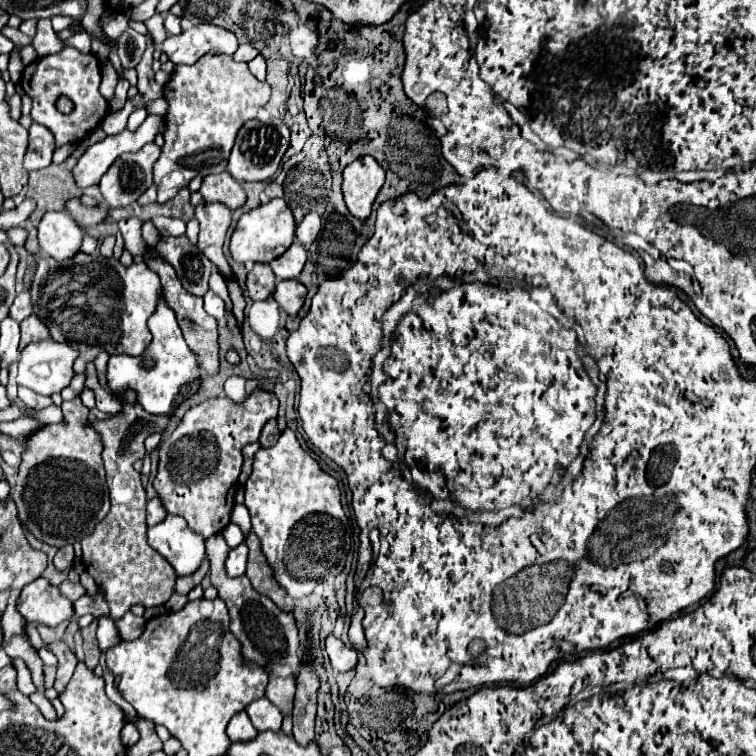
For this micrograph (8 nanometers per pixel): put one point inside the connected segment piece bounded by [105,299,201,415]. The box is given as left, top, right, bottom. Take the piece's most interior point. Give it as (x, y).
(157, 376)

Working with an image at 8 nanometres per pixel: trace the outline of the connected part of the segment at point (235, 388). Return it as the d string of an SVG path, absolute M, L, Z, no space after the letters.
M229 377L227 381L225 381L225 395L227 397L231 397L231 401L241 401L243 403L243 399L247 397L247 393L245 393L245 379L243 377Z

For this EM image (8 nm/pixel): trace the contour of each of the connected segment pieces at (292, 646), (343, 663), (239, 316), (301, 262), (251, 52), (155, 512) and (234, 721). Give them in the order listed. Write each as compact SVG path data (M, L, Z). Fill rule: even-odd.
M221 533L209 537L205 541L209 549L209 563L211 563L211 583L219 589L219 597L225 601L231 617L231 633L243 645L243 657L265 667L269 673L269 685L265 697L279 707L281 713L291 713L293 709L293 695L295 695L295 675L299 671L299 635L293 613L281 611L269 597L257 593L247 577L231 579L225 571L225 557L229 547Z
M333 633L327 635L325 639L325 651L331 659L331 665L335 671L345 673L349 669L353 669L357 665L357 651L353 647L347 647L339 637L335 637Z
M229 281L227 283L227 287L229 287L229 297L231 297L231 303L233 303L233 315L235 315L235 319L237 319L237 326L240 328L243 325L244 320L244 309L246 307L245 297L243 295L243 291L239 289L239 285L237 285L237 281Z
M293 243L281 257L273 259L269 265L277 279L295 279L307 263L307 249L301 243Z
M239 45L239 49L233 53L233 59L235 59L235 61L245 61L245 63L249 63L249 61L255 59L257 55L259 55L259 51L253 49L251 45Z
M159 497L151 499L151 501L147 503L147 525L157 525L157 523L161 523L165 517L167 517L167 511L165 511L161 499L159 499Z
M245 710L234 715L227 727L227 735L232 742L249 741L257 734Z

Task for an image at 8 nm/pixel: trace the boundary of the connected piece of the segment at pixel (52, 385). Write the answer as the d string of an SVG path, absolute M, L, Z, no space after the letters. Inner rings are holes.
M51 337L45 339L43 343L31 343L21 351L21 359L19 359L19 371L17 371L17 383L23 387L33 389L39 395L53 395L53 393L61 393L61 389L65 389L75 371L73 371L73 363L77 359L77 351L73 347L67 347L67 343L55 343Z

